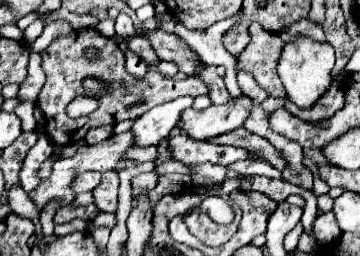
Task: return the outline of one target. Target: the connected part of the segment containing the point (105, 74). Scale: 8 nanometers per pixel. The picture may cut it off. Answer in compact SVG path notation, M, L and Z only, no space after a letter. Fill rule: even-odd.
M87 28L87 30L79 30L79 32L71 30L67 34L59 34L49 44L49 48L41 52L41 58L43 58L47 82L39 92L37 106L43 110L43 116L47 122L47 136L55 146L69 146L69 144L79 142L83 138L81 132L87 132L89 128L109 126L109 124L115 126L121 120L135 120L135 118L143 116L147 110L151 110L153 106L175 100L179 96L201 96L201 94L209 92L209 86L205 86L205 82L201 82L201 78L185 78L179 82L179 80L161 76L158 70L150 69L142 80L137 80L125 70L125 56L119 50L117 40L103 36L95 28ZM87 48L97 48L99 56L85 58ZM85 78L97 78L97 80L105 82L107 90L99 98L101 100L99 110L95 110L91 116L71 120L65 114L65 108L73 98L87 92L83 88Z

